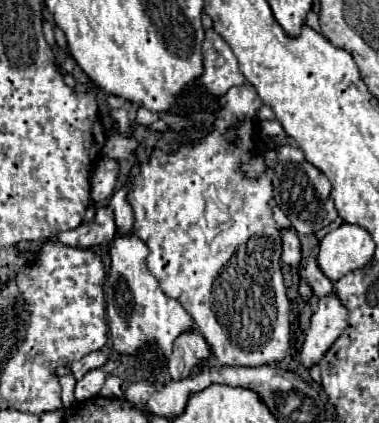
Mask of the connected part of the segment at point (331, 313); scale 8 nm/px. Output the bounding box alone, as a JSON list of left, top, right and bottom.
[301,290,349,368]

